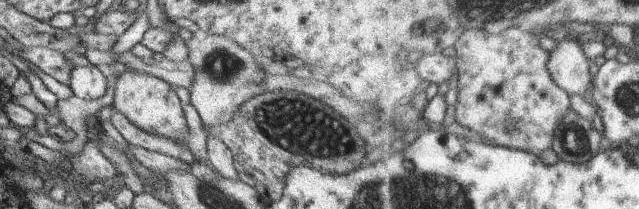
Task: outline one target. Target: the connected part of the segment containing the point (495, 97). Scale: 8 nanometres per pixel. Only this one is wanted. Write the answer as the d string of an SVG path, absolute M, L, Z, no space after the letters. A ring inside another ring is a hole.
M471 28L465 30L455 45L458 65L456 119L476 137L486 137L496 146L507 146L541 155L540 151L552 148L555 132L563 116L570 111L570 93L553 79L550 73L550 51L539 45L539 36L521 28L507 28L499 34Z

